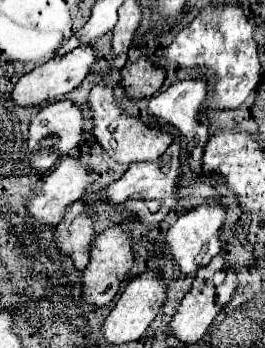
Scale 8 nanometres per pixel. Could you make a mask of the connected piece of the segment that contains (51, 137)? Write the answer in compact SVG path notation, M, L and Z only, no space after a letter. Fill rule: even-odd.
M56 101L52 105L46 105L30 123L30 139L34 143L34 167L38 171L46 171L54 167L54 163L68 155L74 147L82 141L82 109L74 105L72 101Z

